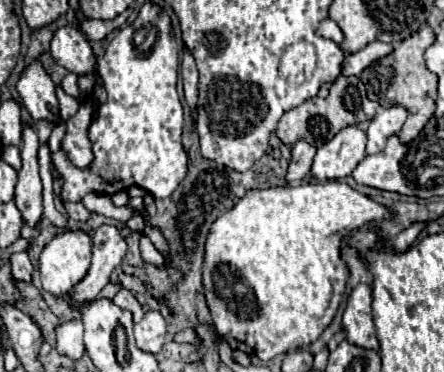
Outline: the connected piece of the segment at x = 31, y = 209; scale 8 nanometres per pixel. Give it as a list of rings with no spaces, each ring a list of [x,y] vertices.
[[[24,127],[22,131],[22,169],[18,173],[18,185],[16,185],[16,207],[20,209],[26,225],[36,227],[42,221],[44,207],[42,207],[42,181],[38,175],[38,135],[34,127]]]

